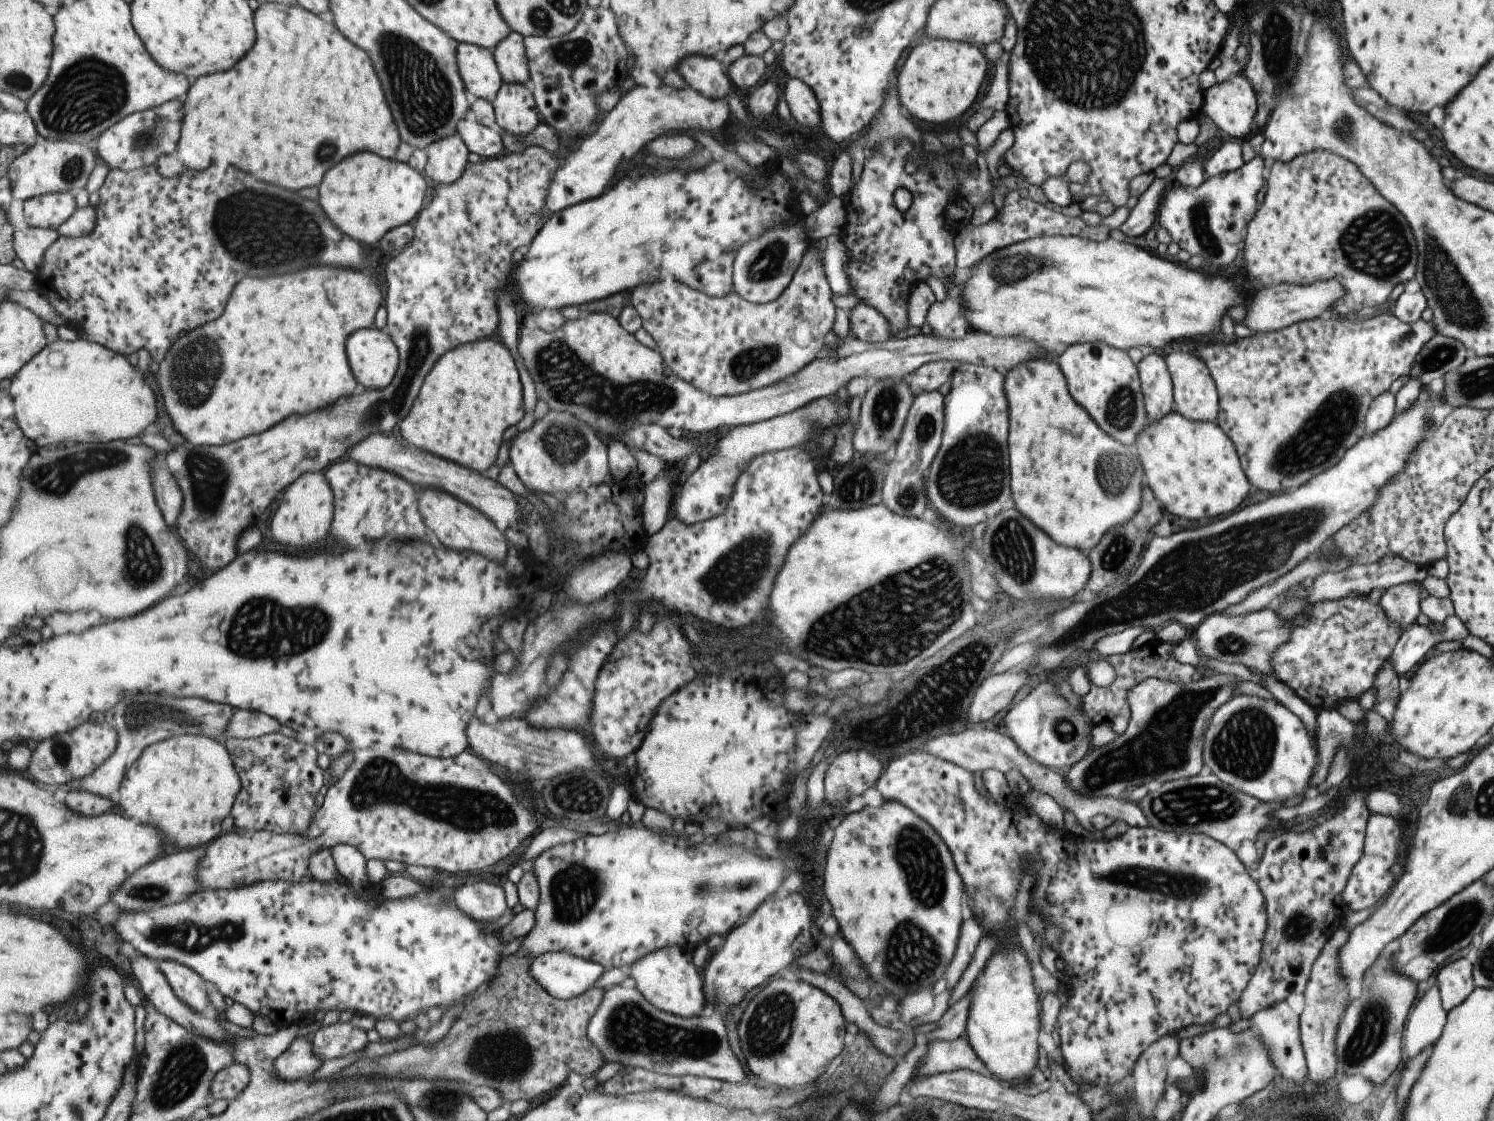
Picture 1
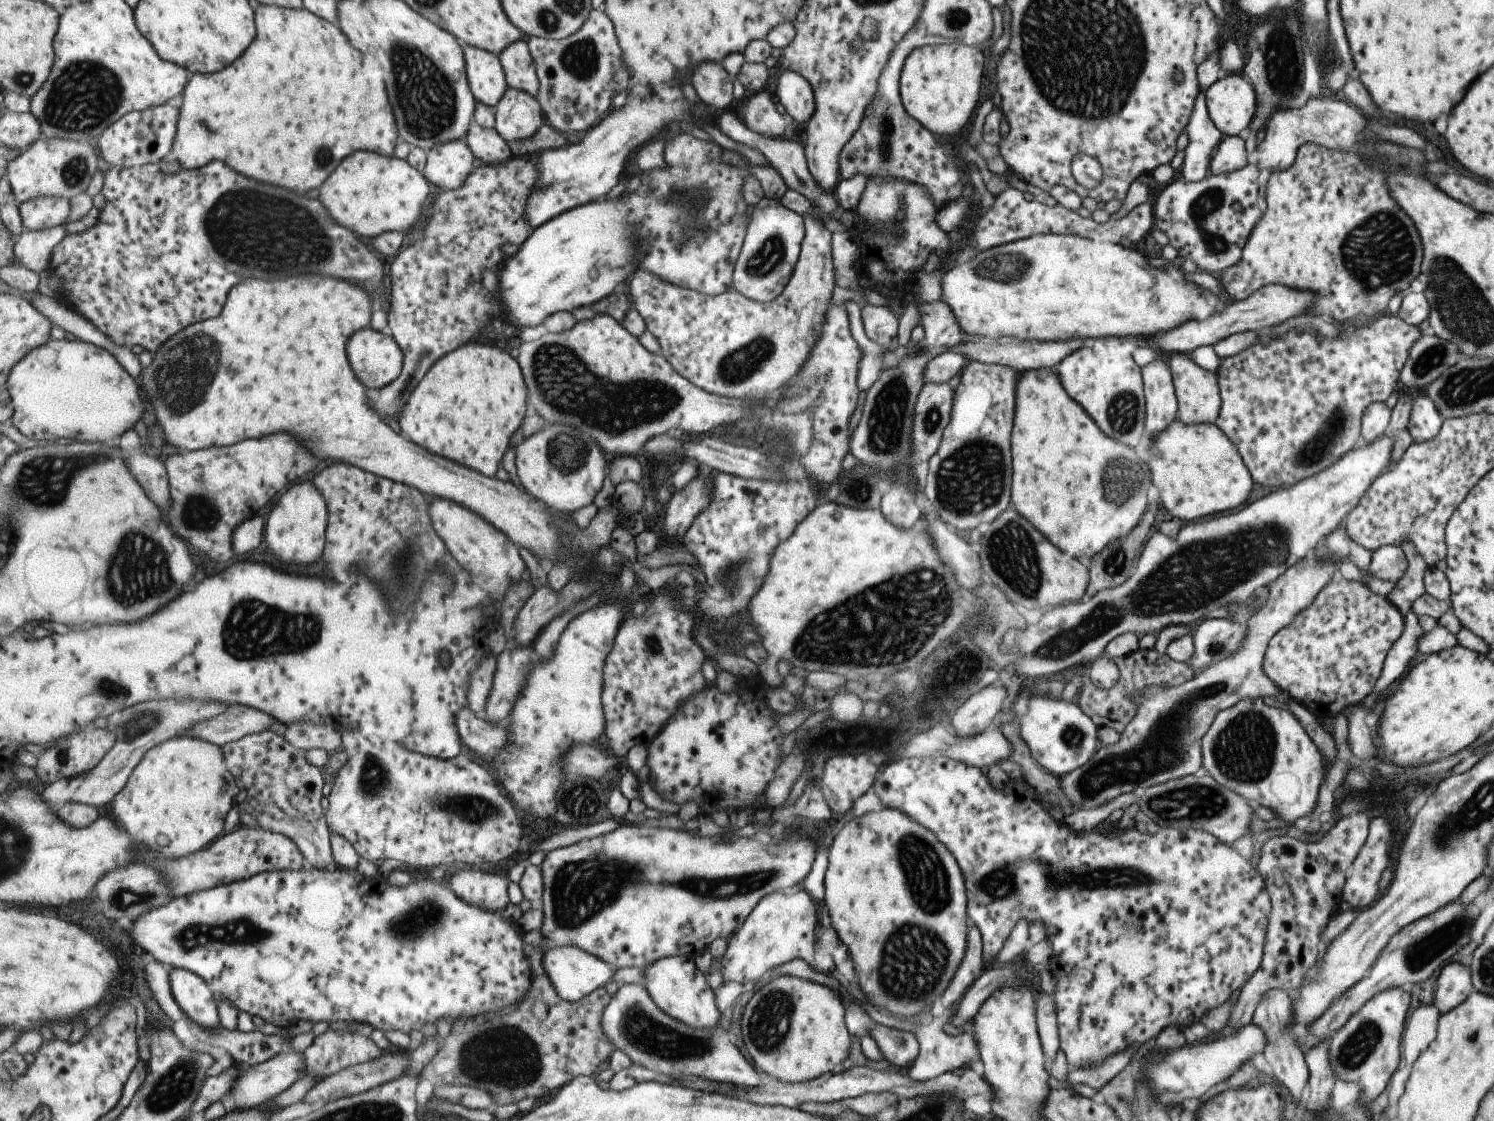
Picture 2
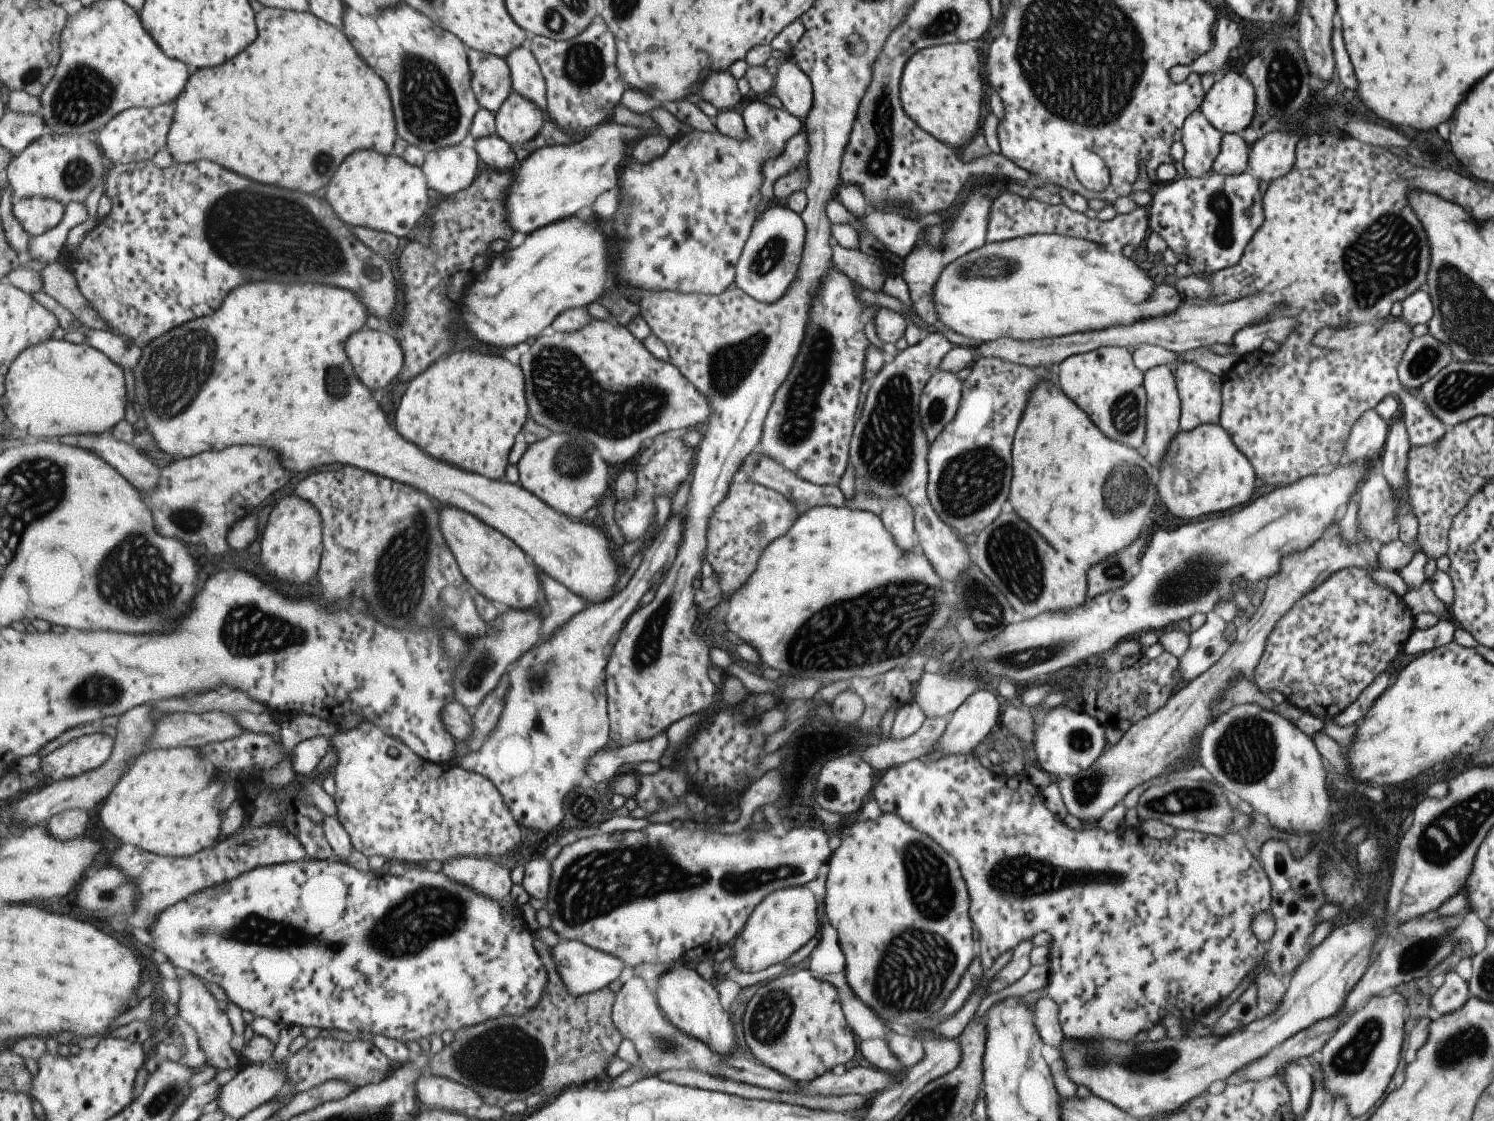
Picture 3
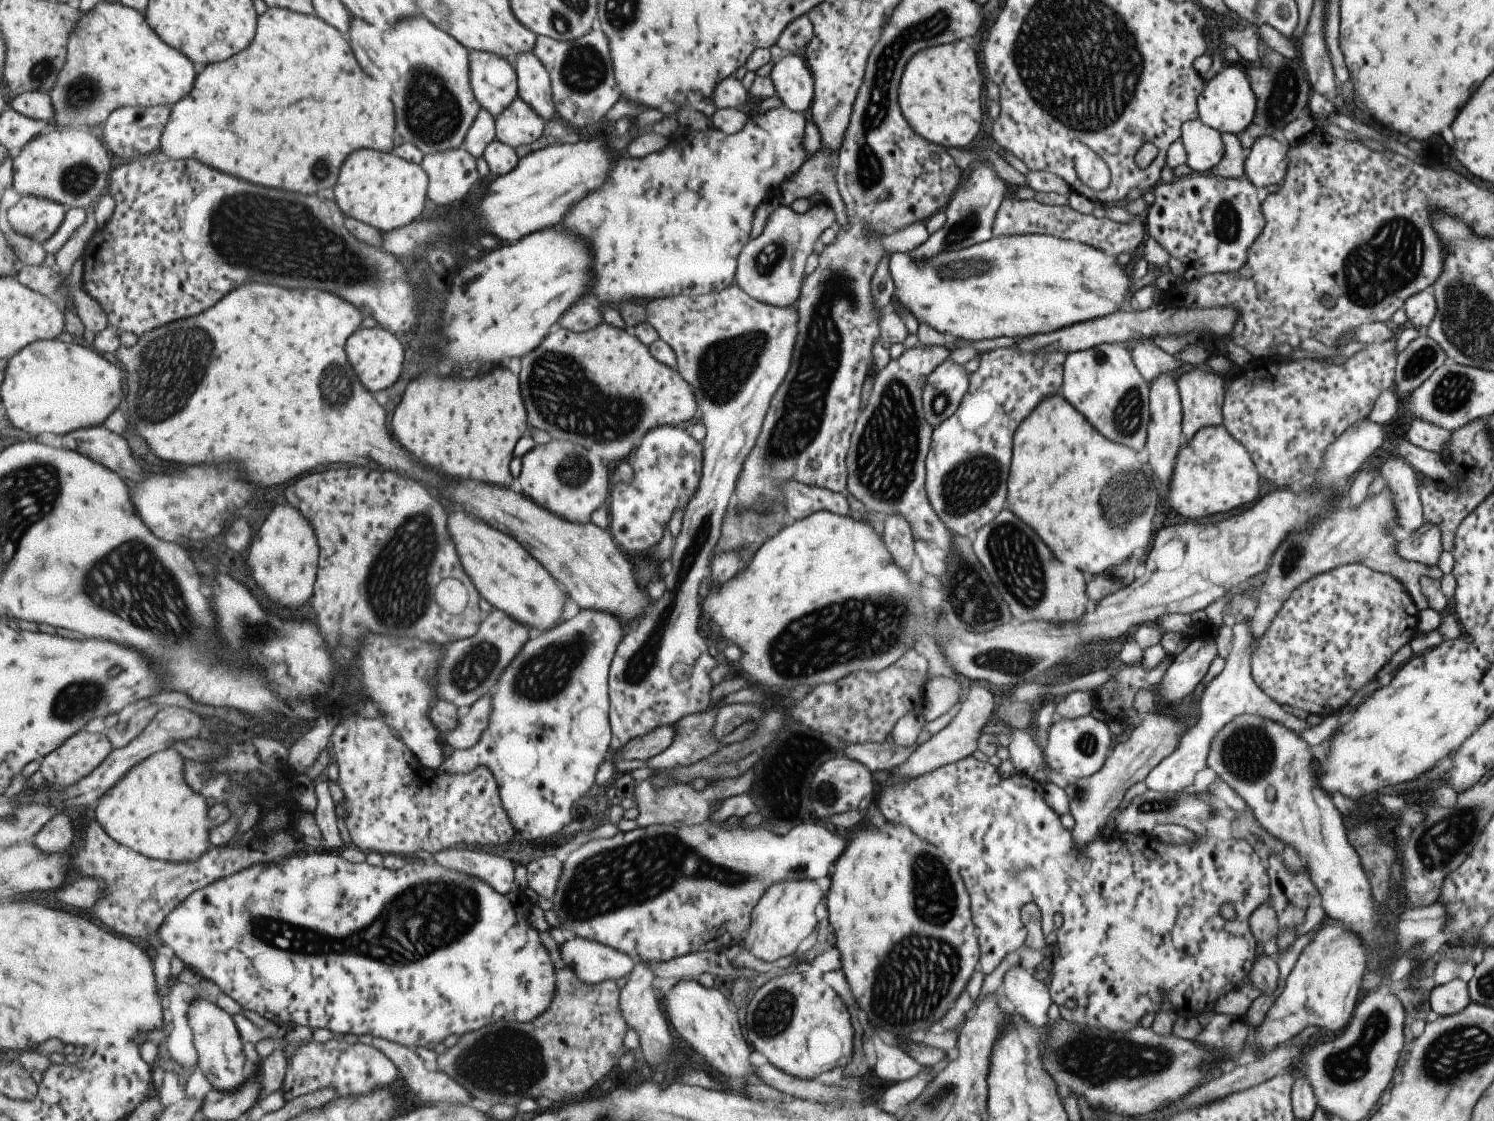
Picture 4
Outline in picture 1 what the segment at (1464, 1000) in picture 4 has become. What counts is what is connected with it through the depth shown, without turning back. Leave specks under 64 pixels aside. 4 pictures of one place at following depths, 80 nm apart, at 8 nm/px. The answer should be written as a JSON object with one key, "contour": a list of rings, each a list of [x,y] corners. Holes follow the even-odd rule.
{"contour":[[[1465,959],[1453,960],[1435,974],[1441,1006],[1445,1012],[1458,1006],[1474,990],[1472,965]]]}

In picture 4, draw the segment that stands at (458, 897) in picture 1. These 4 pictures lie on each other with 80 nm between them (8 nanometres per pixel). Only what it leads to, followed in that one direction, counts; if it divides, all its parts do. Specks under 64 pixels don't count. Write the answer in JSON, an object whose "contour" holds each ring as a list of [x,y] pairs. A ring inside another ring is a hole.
{"contour":[[[467,846],[446,849],[433,855],[435,862],[445,868],[484,880],[501,894],[515,891],[515,866],[511,860],[495,856],[488,850],[480,851]]]}

